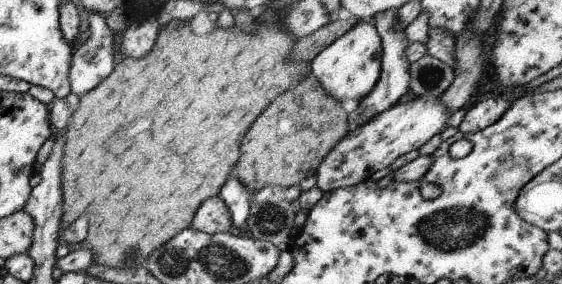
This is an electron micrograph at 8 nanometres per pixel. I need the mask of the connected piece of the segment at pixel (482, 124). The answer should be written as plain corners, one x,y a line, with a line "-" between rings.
492,97
484,99
467,111
466,117
458,128
464,134
479,133
490,125
496,124
496,121
499,121
510,107
510,101
500,97
498,99
492,99

